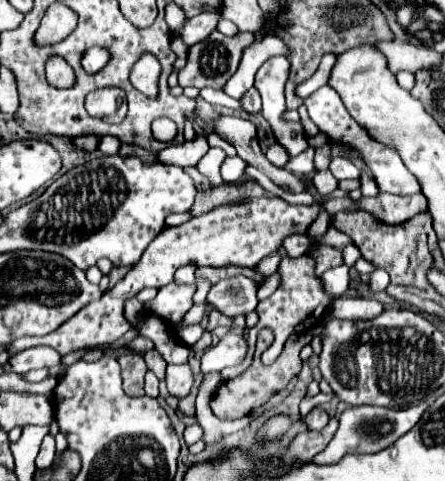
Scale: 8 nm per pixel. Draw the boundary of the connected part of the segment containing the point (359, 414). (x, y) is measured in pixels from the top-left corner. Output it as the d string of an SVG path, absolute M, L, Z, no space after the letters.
M419 403L409 409L385 409L385 407L377 407L377 405L349 407L339 417L339 429L337 429L335 437L325 447L325 451L321 451L319 455L313 457L313 463L329 465L349 453L377 453L377 451L393 445L393 441L397 441L397 437L405 435L421 419L421 415L425 413L427 407L429 407L427 403Z

